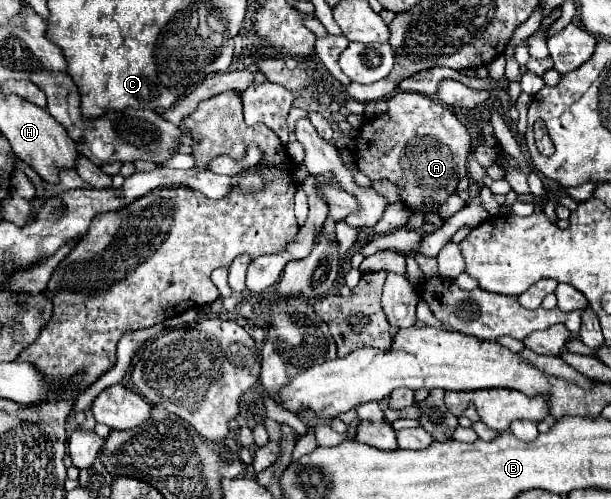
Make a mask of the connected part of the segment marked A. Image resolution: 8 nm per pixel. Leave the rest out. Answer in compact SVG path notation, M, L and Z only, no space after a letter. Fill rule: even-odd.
M397 92L387 100L389 108L381 116L371 122L365 122L357 134L355 144L355 164L357 168L371 180L387 178L399 188L399 196L403 204L407 204L413 212L421 212L423 202L439 202L443 204L455 190L461 178L465 178L465 158L471 150L471 136L467 128L457 120L457 116L445 108L441 102L433 102L431 98L415 92Z

